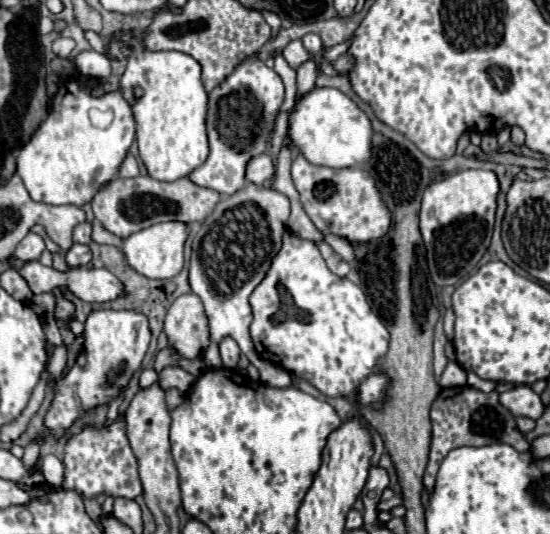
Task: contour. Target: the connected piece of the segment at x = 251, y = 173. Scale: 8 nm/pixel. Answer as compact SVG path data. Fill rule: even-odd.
M259 155L259 157L251 159L247 165L247 179L255 185L263 185L263 183L271 181L273 173L275 173L275 165L273 165L271 155L263 155L263 157ZM261 175L269 175L269 177L261 177Z

